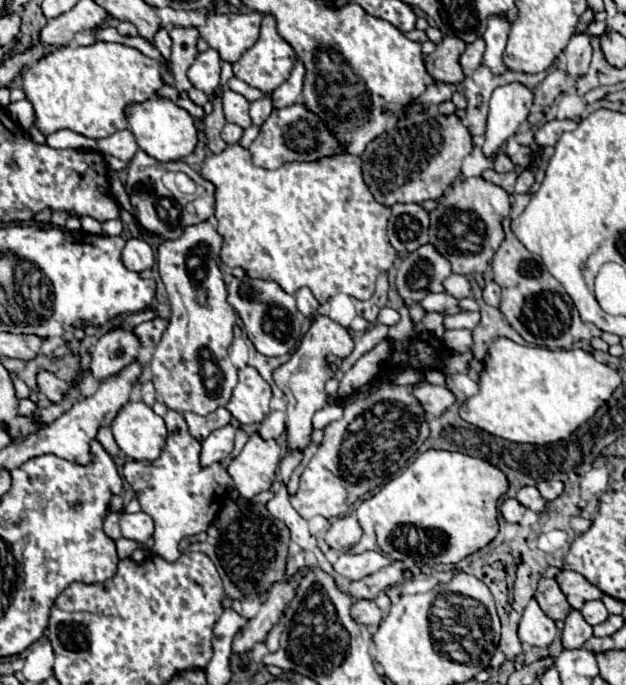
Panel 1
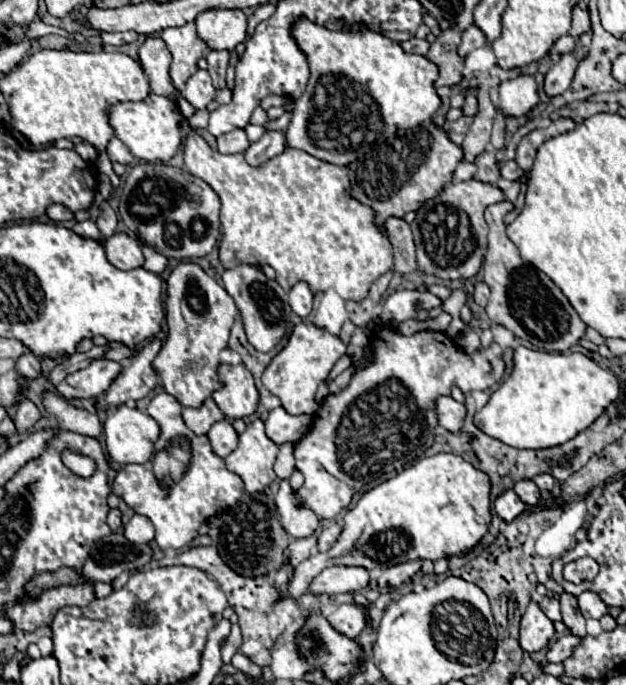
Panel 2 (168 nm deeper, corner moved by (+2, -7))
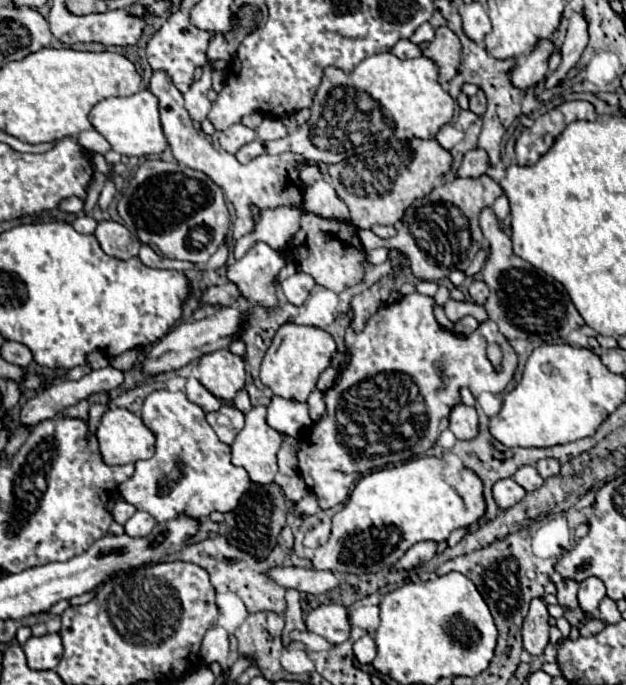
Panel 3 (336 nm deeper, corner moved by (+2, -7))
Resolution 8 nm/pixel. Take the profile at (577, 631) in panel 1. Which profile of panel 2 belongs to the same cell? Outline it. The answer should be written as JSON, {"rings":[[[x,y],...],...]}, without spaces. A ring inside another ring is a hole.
{"rings":[[[562,593],[560,595],[560,607],[562,607],[562,621],[566,623],[566,627],[578,635],[578,637],[586,637],[586,625],[584,625],[584,617],[578,609],[576,597],[570,593]]]}

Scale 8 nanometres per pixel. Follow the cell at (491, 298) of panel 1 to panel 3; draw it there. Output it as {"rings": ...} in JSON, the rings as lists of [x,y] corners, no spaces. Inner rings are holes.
{"rings":[[[474,281],[474,283],[470,285],[468,293],[470,293],[470,297],[472,297],[478,305],[484,305],[486,299],[488,299],[488,287],[486,287],[484,281]]]}

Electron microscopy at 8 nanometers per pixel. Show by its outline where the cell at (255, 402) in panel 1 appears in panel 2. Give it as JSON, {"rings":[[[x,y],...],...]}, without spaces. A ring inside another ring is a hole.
{"rings":[[[218,365],[222,387],[214,391],[212,399],[228,419],[248,417],[258,407],[258,391],[252,373],[244,365]]]}

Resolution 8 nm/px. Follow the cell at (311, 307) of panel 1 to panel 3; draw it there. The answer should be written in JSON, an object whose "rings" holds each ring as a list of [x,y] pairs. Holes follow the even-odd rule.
{"rings":[[[296,273],[296,275],[288,277],[280,287],[282,287],[286,299],[288,299],[292,305],[300,307],[300,305],[306,301],[306,297],[310,295],[310,289],[312,289],[314,285],[316,285],[316,283],[314,283],[314,279],[312,279],[310,275],[306,275],[306,273]]]}

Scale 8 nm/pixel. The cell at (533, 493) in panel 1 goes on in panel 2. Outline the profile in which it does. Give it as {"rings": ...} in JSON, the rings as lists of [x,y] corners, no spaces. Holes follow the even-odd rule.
{"rings":[[[522,479],[518,483],[514,483],[514,491],[518,493],[518,497],[526,503],[526,505],[536,505],[540,501],[540,491],[534,485],[534,481],[530,479]]]}

